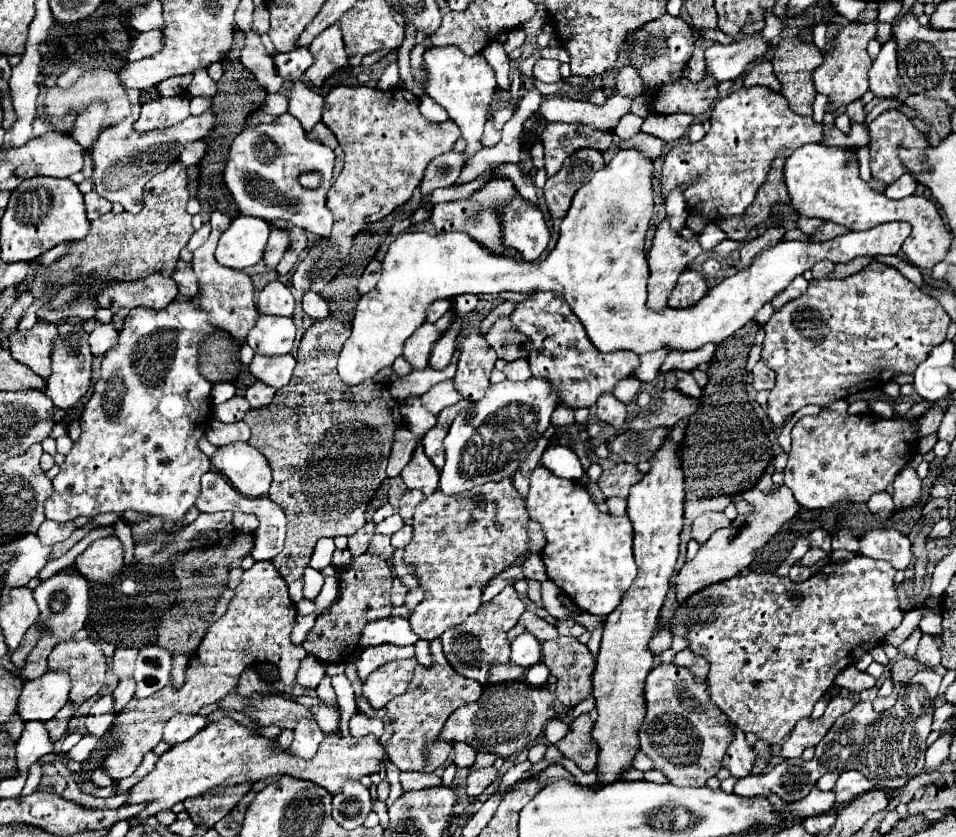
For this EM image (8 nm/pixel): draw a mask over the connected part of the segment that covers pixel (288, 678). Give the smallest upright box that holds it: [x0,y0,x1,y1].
[102,562,306,780]

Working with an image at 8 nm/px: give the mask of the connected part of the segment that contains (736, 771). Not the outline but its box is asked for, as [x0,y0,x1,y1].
[722,726,756,778]

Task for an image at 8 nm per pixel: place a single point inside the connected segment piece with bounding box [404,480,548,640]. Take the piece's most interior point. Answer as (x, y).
(460, 543)

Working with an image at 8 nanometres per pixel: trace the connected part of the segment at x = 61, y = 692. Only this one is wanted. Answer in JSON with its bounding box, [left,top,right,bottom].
[18,672,70,720]

